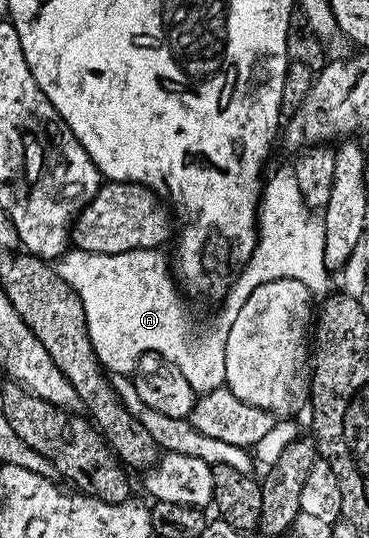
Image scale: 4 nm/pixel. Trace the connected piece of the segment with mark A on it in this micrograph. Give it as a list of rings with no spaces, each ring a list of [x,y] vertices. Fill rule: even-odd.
[[[289,168],[277,171],[270,182],[268,179],[259,208],[259,237],[253,256],[232,279],[224,295],[225,307],[218,312],[217,319],[206,330],[200,330],[193,323],[184,300],[177,295],[179,286],[171,273],[170,259],[168,262],[161,253],[160,249],[155,249],[132,250],[118,254],[92,254],[73,248],[56,259],[57,275],[79,296],[93,351],[110,375],[132,375],[137,369],[137,362],[144,354],[157,354],[166,362],[175,364],[175,368],[179,368],[179,372],[187,376],[187,384],[191,384],[193,390],[204,394],[220,390],[225,386],[225,345],[229,329],[231,324],[235,324],[235,316],[239,316],[239,308],[247,304],[247,296],[251,296],[251,292],[255,292],[259,284],[267,284],[280,278],[294,278],[299,280],[299,284],[307,284],[307,288],[314,296],[324,295],[330,289],[328,286],[331,274],[325,269],[325,223],[320,217],[314,216],[306,206],[303,192],[299,188],[299,180]]]

